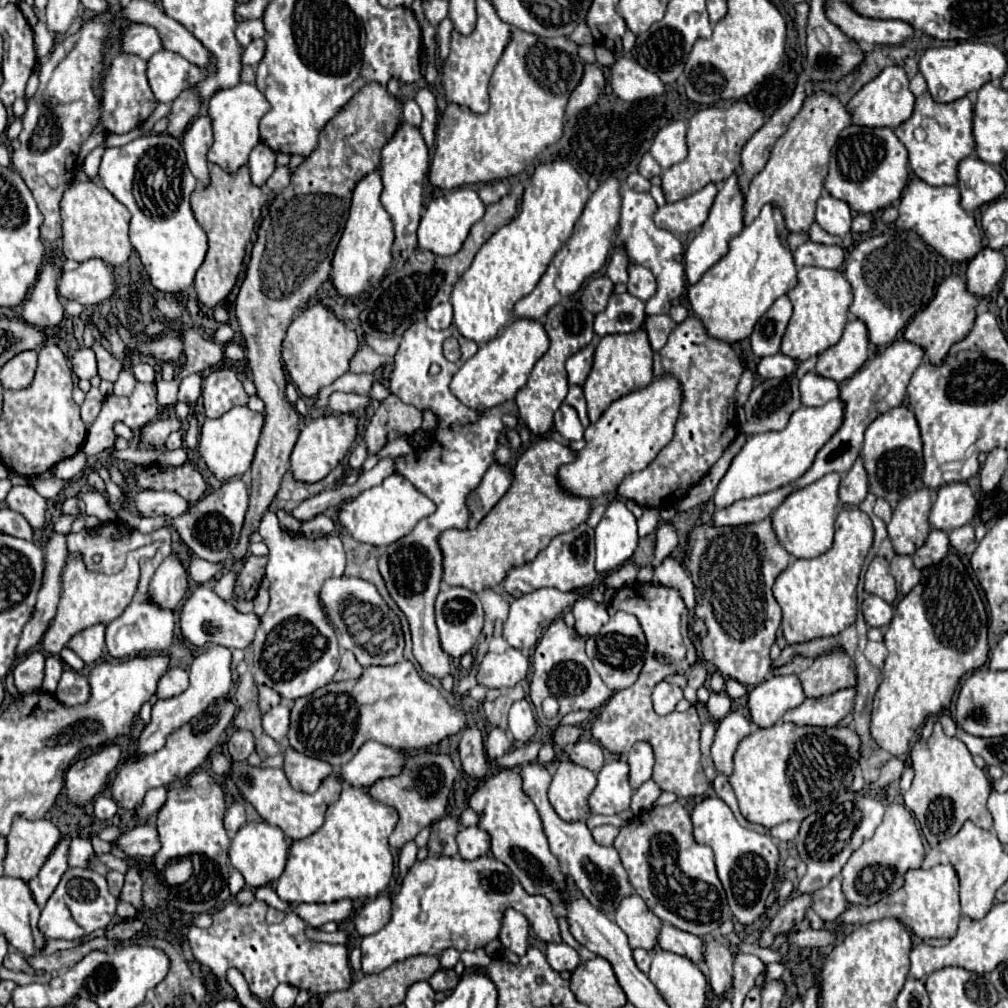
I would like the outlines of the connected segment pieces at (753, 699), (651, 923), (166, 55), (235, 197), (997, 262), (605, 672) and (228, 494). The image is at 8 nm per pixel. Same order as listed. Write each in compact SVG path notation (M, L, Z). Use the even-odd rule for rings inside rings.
M795 674L771 676L749 692L751 720L761 728L773 726L789 708L799 706L803 700L801 680Z
M633 892L621 900L615 910L617 926L627 934L631 948L645 948L653 952L657 944L657 928L661 928L661 920L653 916L643 898Z
M159 50L147 60L147 80L159 102L171 104L181 88L197 84L207 78L207 70L187 62L171 50Z
M211 166L209 188L197 188L193 192L191 196L193 214L209 238L209 250L201 268L195 274L193 286L195 286L199 302L205 304L207 308L215 308L233 290L243 266L245 248L251 240L251 234L257 226L257 220L261 216L261 208L265 202L267 202L267 194L263 188L251 182L247 166L239 168L237 174L233 176L223 172L219 166Z
M985 246L967 268L967 288L969 292L985 298L997 286L1005 272L1005 254Z
M615 612L611 620L599 630L599 634L587 638L587 656L591 658L603 682L615 692L629 688L639 678L639 672L645 662L645 652L647 648L645 648L645 636L641 624L633 614L627 612Z
M235 478L225 482L219 490L213 490L209 494L205 494L201 500L197 500L197 504L189 506L187 514L183 516L155 516L155 518L141 518L135 516L127 510L119 510L117 512L117 520L141 534L159 530L163 526L175 528L181 536L181 540L203 560L207 562L225 562L229 560L233 548L237 546L241 528L243 528L243 520L245 520L245 512L249 506L249 492L247 492L247 484L243 482L243 478Z

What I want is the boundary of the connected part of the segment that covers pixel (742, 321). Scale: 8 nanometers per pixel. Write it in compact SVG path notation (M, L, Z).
M773 204L763 206L761 214L751 224L743 226L743 230L737 236L731 238L729 252L713 268L709 268L697 284L689 286L691 308L703 320L705 328L709 328L709 336L717 336L719 340L725 340L729 344L749 338L753 332L753 326L771 308L771 304L779 296L787 294L791 288L797 286L797 266L793 260L793 250L787 242L787 236L789 236L789 228L785 226L783 212Z

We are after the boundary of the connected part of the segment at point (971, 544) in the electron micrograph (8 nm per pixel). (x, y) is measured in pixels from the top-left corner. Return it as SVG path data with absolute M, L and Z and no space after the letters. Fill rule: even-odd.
M965 524L961 528L955 528L949 532L949 540L951 546L961 552L961 554L971 554L977 548L977 540L975 540L975 530L971 524Z

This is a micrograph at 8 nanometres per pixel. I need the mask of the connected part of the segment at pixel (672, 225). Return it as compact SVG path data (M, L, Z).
M707 184L703 190L673 202L665 204L655 212L655 220L659 228L669 228L673 234L687 234L697 230L709 216L713 200L717 196L717 186Z

